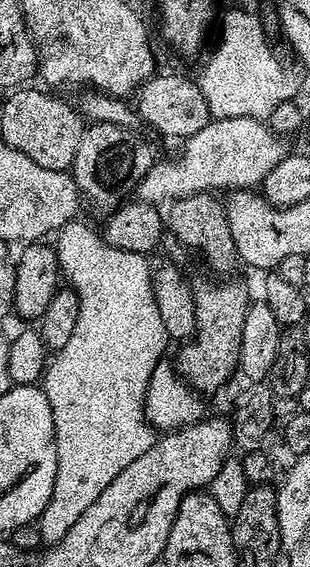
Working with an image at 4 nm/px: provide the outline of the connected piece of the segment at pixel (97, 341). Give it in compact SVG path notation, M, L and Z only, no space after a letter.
M77 218L66 222L54 236L63 279L75 292L80 305L74 334L70 334L66 346L51 357L52 365L50 360L42 372L42 387L54 414L58 462L54 494L50 494L50 502L38 521L41 541L48 546L66 538L66 530L86 514L90 502L94 502L94 498L98 498L98 494L102 494L102 490L106 490L106 486L110 486L110 482L114 482L114 478L118 478L134 458L146 454L146 450L156 443L157 433L145 416L145 400L155 366L165 359L164 347L170 344L152 289L154 272L151 267L148 269L149 257L110 246L97 229L95 232L82 220Z

